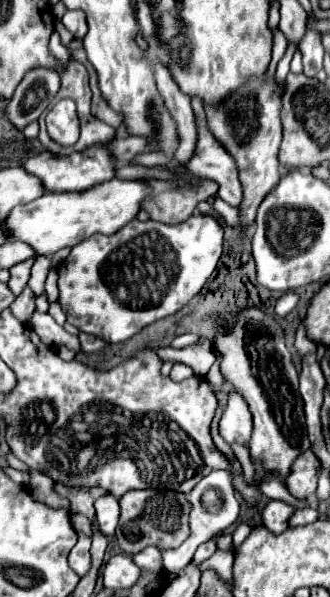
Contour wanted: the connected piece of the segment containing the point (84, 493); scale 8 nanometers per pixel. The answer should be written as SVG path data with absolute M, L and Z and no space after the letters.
M54 483L54 491L62 493L62 497L70 501L72 513L82 513L88 519L94 517L94 501L100 495L106 495L106 491L100 487L66 487L62 483Z

